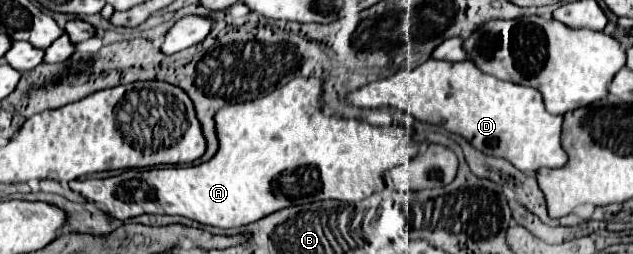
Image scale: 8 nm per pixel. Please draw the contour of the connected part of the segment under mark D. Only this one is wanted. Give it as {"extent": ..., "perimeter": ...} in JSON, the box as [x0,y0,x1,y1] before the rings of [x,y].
{"extent":[347,58,567,172],"perimeter":[[[429,58],[411,70],[371,82],[347,96],[349,104],[359,108],[395,106],[415,120],[439,124],[449,132],[461,134],[477,150],[505,158],[521,172],[539,168],[561,168],[567,164],[567,152],[561,146],[563,116],[553,116],[545,110],[543,96],[535,88],[499,80],[479,70],[471,60],[445,62]]]}

